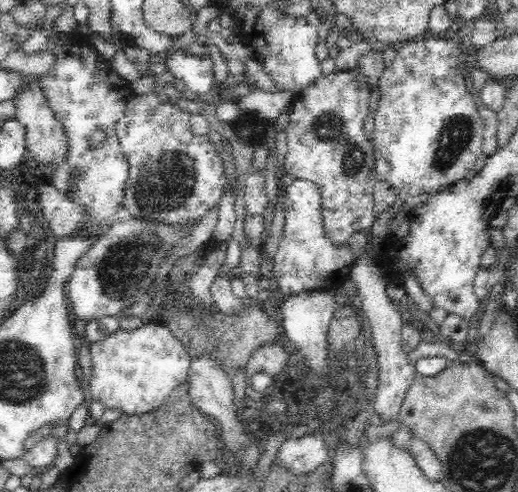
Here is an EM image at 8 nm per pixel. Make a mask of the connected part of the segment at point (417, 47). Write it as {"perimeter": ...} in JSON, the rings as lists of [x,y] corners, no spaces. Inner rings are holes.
{"perimeter":[[[457,25],[453,29],[449,29],[445,35],[439,35],[439,37],[425,37],[421,41],[411,41],[411,43],[405,43],[405,45],[399,45],[397,47],[397,57],[395,61],[385,67],[385,73],[381,75],[379,79],[379,91],[381,91],[381,101],[379,101],[379,109],[377,109],[377,115],[375,115],[375,129],[373,129],[373,135],[371,135],[371,147],[375,151],[375,177],[379,181],[387,181],[391,185],[391,191],[395,191],[395,197],[409,203],[409,199],[413,197],[421,197],[421,195],[439,195],[439,193],[445,193],[445,191],[451,191],[451,187],[459,181],[465,181],[467,173],[475,167],[479,155],[483,155],[483,123],[481,123],[481,117],[479,117],[479,111],[477,111],[477,103],[473,99],[473,95],[467,91],[467,85],[465,85],[465,77],[457,73],[457,65],[461,63],[461,45],[455,41],[455,31],[457,31]]]}

